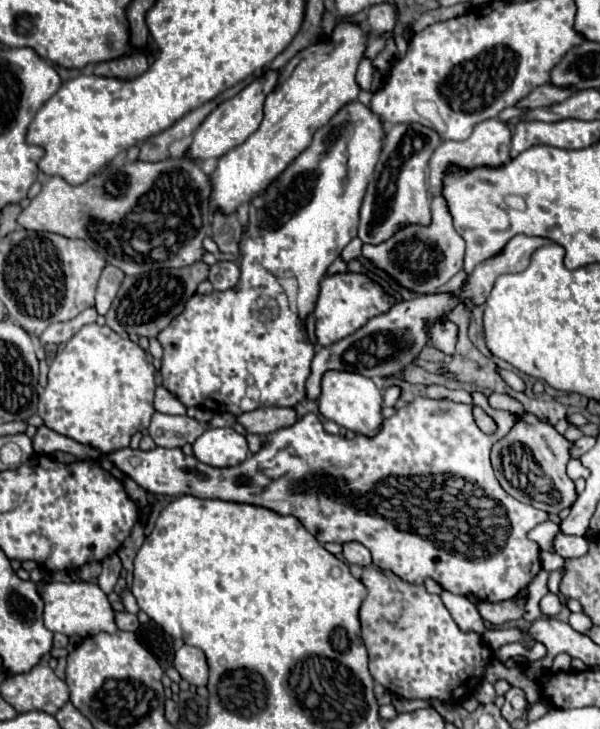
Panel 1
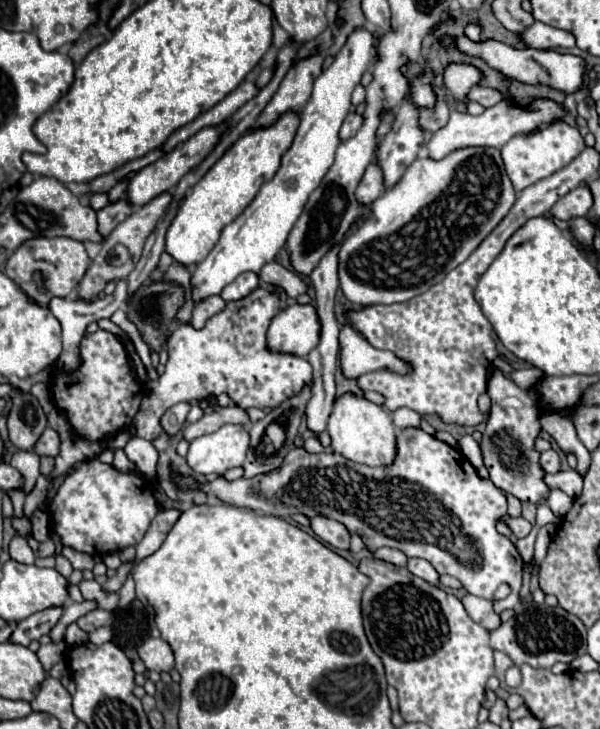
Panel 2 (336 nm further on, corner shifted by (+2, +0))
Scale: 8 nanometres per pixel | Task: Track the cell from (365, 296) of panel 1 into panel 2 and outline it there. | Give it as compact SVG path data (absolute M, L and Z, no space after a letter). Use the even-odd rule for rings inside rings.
M312 304L288 306L278 312L266 332L268 350L306 356L320 340L320 322Z

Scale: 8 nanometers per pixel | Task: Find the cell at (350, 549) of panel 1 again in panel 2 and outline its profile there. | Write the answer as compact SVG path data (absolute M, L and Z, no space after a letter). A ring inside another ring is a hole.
M314 516L314 518L310 518L310 528L320 540L328 542L330 546L334 546L338 550L348 550L350 532L340 522L330 520L326 516Z

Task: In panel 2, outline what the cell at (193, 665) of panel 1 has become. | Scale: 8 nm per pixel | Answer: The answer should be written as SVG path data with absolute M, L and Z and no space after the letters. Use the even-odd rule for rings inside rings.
M148 638L138 646L138 656L148 670L170 672L174 668L174 652L162 638Z

